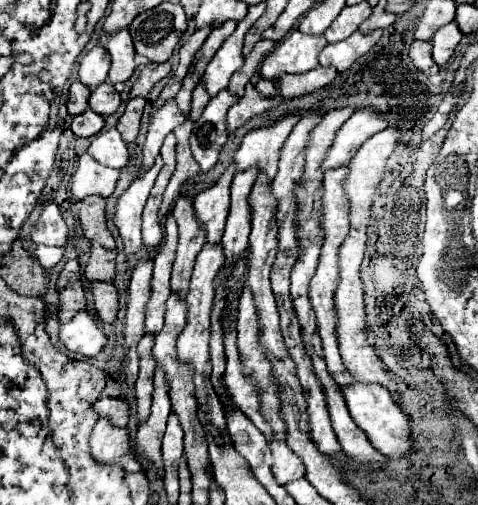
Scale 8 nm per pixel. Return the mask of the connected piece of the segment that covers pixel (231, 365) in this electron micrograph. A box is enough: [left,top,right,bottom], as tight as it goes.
[224,334,272,438]

